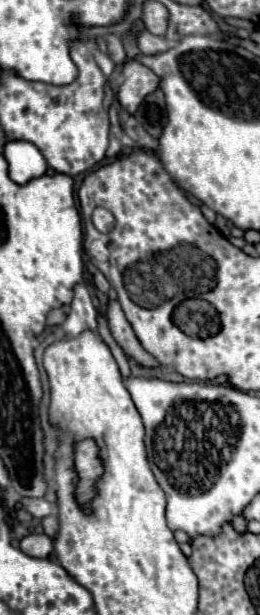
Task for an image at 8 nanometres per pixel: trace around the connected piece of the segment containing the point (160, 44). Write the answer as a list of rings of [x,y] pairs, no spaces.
[[[143,31],[137,39],[139,43],[139,49],[143,55],[159,55],[159,53],[165,53],[169,49],[167,41],[163,37],[157,37],[157,35],[151,35],[149,31]]]

